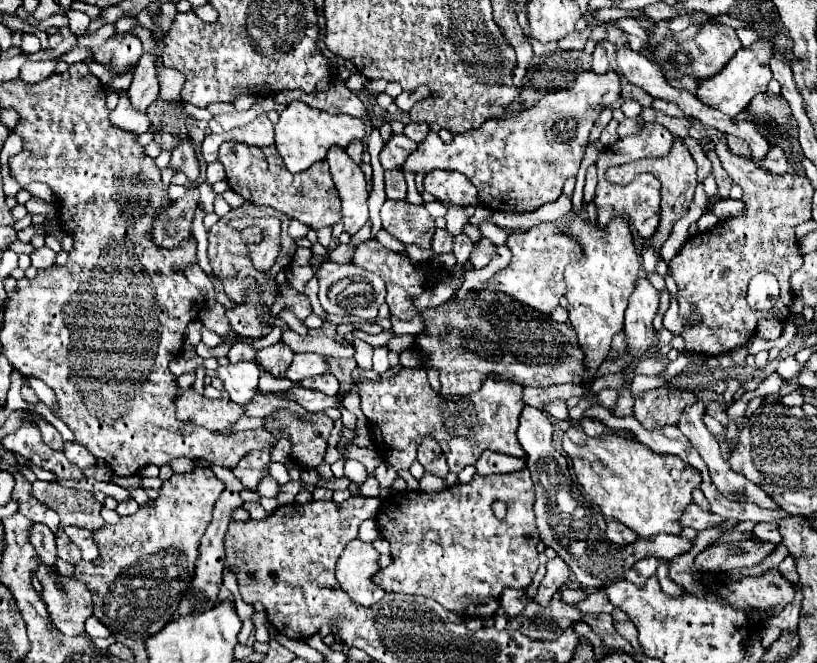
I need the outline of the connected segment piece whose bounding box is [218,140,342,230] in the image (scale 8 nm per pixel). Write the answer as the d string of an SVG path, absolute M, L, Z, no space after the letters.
M222 142L218 160L224 164L226 170L226 182L230 188L240 194L244 200L252 204L262 204L262 206L272 206L284 214L288 214L294 220L300 220L308 224L310 228L322 228L336 224L342 214L340 214L340 198L338 192L334 190L334 182L328 172L328 164L324 160L316 162L304 172L292 174L282 166L282 160L278 158L278 152L274 146L266 148L254 148L246 146L240 142Z

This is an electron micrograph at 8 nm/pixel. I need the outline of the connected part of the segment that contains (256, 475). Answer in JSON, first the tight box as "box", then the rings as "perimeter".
{"box":[232,450,270,490],"perimeter":[[[252,450],[248,452],[238,466],[232,468],[232,474],[244,484],[244,488],[254,490],[256,484],[266,476],[266,464],[270,462],[270,450]]]}

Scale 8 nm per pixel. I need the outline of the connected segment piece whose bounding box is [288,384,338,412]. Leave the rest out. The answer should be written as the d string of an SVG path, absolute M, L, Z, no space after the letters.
M298 384L292 386L292 390L288 392L288 398L296 400L298 404L302 404L304 408L308 408L310 412L320 412L324 408L330 408L330 406L338 406L338 400L334 396L326 396L322 392L314 392L314 390L308 390L308 388L302 388Z

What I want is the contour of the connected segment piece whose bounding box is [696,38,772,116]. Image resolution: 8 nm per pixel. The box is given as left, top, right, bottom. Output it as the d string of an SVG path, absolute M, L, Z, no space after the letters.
M760 38L752 46L740 48L736 52L736 56L726 64L726 68L720 74L716 74L714 78L706 78L706 80L698 82L698 92L696 92L698 100L702 100L708 106L718 108L726 116L740 114L756 94L766 92L766 86L772 78L772 72L768 66L770 58L772 58L772 42L770 40Z

